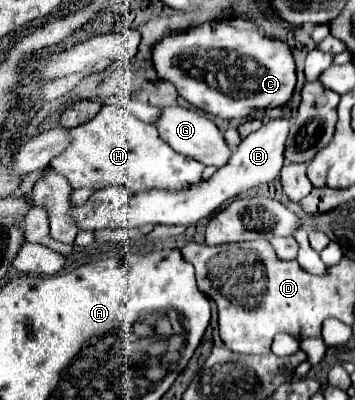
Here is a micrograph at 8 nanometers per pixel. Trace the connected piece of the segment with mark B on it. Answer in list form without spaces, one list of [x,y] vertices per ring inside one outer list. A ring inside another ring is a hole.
[[[289,118],[271,120],[269,124],[261,126],[257,132],[253,132],[241,140],[241,144],[233,152],[229,164],[219,168],[209,180],[197,182],[191,188],[181,188],[181,192],[149,190],[149,192],[135,192],[133,194],[127,188],[109,186],[109,188],[97,190],[83,206],[72,208],[69,214],[75,218],[75,223],[81,230],[103,230],[103,228],[111,228],[111,226],[129,230],[141,228],[145,224],[151,224],[151,226],[157,226],[157,224],[181,224],[181,226],[197,224],[199,220],[215,214],[227,200],[237,198],[237,194],[247,192],[247,190],[257,188],[257,186],[263,186],[263,184],[269,184],[269,182],[279,178],[289,126],[291,126]],[[93,204],[97,204],[99,212],[93,210],[93,218],[91,218],[91,206]]]

